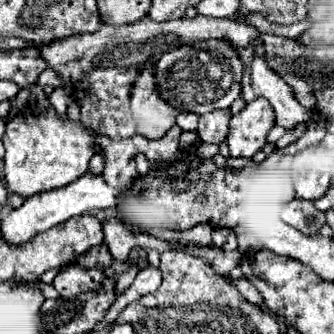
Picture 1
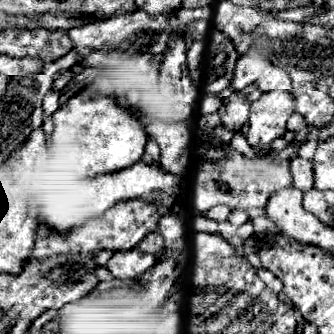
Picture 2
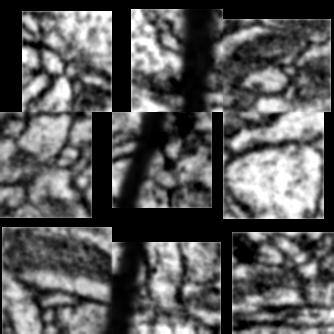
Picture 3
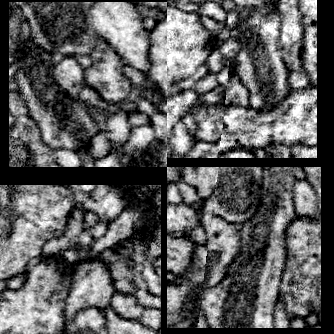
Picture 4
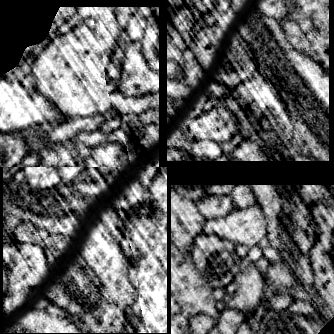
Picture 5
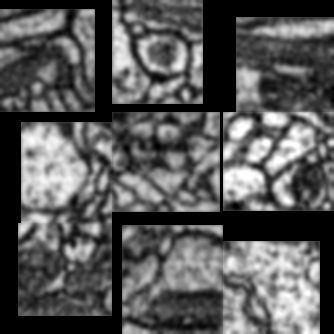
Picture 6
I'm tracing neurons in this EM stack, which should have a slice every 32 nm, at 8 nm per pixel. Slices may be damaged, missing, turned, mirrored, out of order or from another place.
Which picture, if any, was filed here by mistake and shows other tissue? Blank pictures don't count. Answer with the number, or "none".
none

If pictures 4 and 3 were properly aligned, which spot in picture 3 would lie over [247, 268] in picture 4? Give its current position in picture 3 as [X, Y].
[96, 266]

